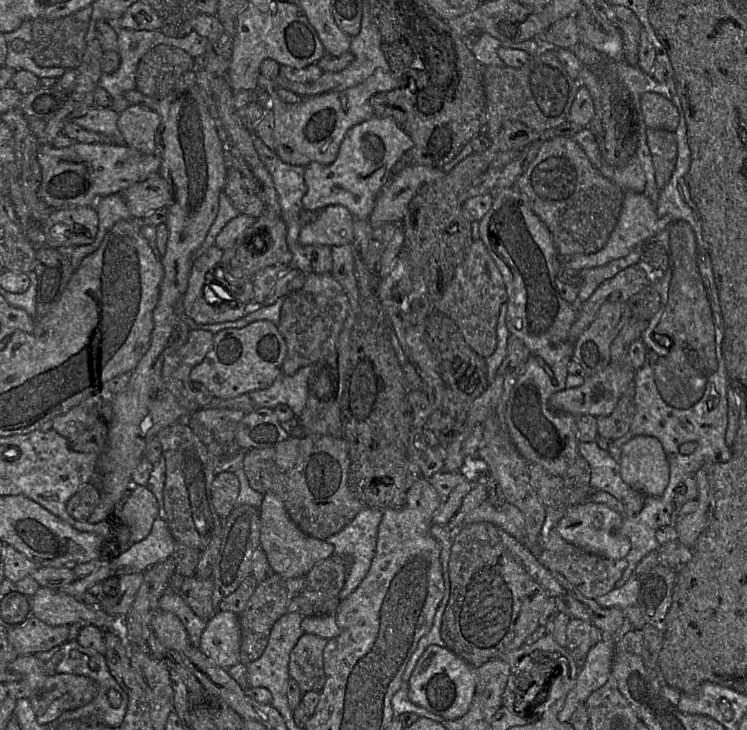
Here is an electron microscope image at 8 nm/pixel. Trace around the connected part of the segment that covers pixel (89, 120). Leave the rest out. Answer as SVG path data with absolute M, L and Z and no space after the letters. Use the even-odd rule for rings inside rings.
M92 107L86 115L74 118L70 122L86 130L105 135L111 139L112 144L126 146L117 127L119 114L111 108Z

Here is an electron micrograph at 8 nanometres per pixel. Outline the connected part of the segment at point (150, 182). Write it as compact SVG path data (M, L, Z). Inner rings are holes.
M159 173L117 194L123 196L131 217L137 220L154 210L167 208L174 199L171 185Z

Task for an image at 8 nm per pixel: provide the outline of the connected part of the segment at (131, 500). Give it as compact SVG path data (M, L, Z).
M132 486L120 511L120 523L128 526L132 541L147 538L157 518L159 506L152 491L146 486Z

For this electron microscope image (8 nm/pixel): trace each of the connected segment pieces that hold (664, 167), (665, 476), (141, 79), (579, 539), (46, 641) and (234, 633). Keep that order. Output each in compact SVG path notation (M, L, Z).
M647 129L647 145L653 160L656 186L661 191L669 182L677 160L675 132L662 129Z
M639 435L625 443L619 468L625 483L644 496L660 497L669 481L669 463L656 437Z
M158 45L141 58L136 71L136 90L154 98L163 99L174 91L179 78L190 70L196 70L196 59L182 49L169 45Z
M587 500L568 508L556 526L557 532L568 542L586 552L611 560L624 559L631 547L630 540L619 533L623 517L605 504Z
M32 616L25 625L9 630L7 638L17 655L34 655L48 651L70 639L76 640L81 626L51 626Z
M217 610L203 631L199 648L225 669L240 662L241 631L238 614Z

